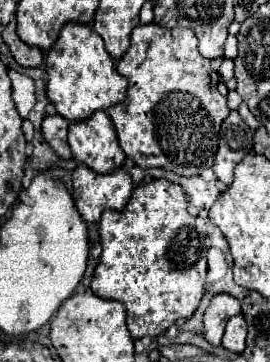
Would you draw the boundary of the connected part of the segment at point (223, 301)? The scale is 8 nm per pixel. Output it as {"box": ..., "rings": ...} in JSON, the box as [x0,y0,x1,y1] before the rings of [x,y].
{"box":[204,293,240,345],"rings":[[[226,293],[214,295],[214,299],[210,301],[210,307],[204,313],[204,337],[206,337],[206,341],[212,345],[220,345],[226,321],[238,313],[240,313],[240,301],[236,297],[226,295]]]}

